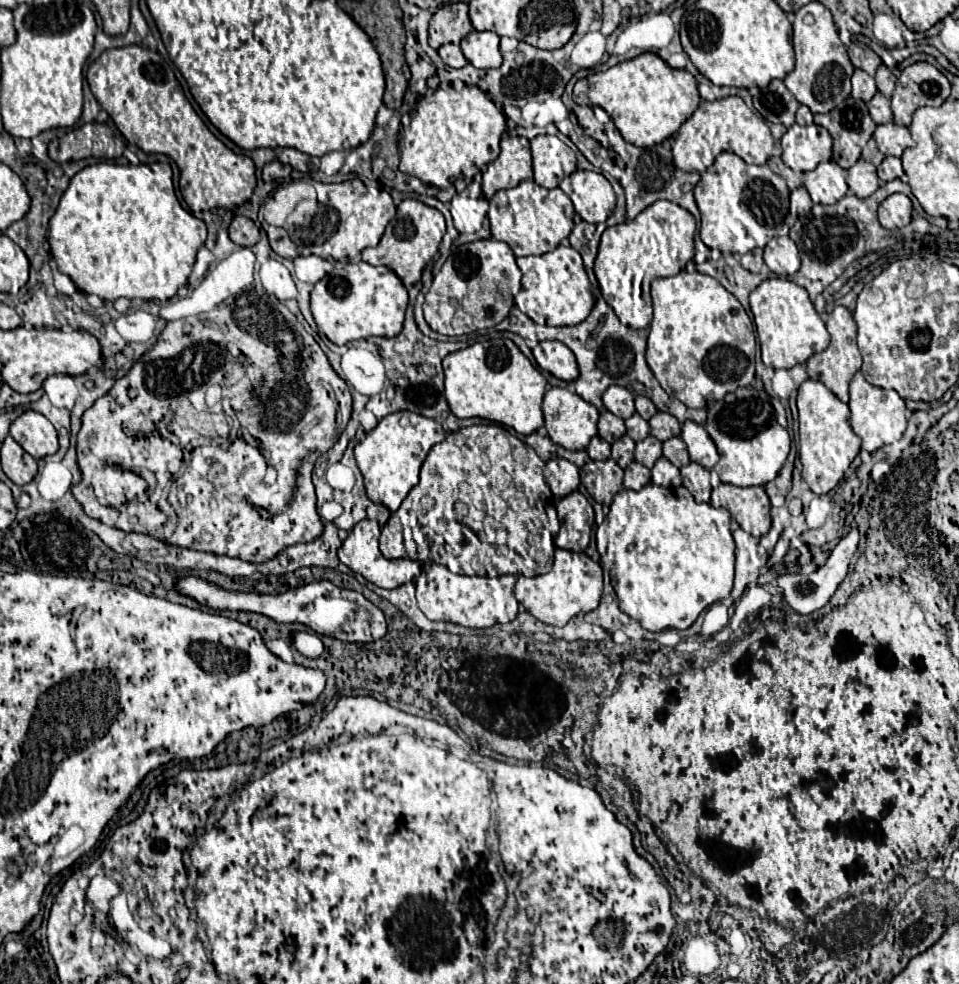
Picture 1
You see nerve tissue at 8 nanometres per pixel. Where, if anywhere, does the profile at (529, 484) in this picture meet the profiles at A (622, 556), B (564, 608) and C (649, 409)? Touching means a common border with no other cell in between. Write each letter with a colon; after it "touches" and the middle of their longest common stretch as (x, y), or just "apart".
A: apart
B: touches (543, 573)
C: apart

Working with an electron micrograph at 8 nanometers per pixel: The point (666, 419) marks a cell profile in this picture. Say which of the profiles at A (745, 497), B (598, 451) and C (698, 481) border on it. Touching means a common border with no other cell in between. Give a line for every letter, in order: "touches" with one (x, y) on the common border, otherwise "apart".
A: apart
B: apart
C: apart

